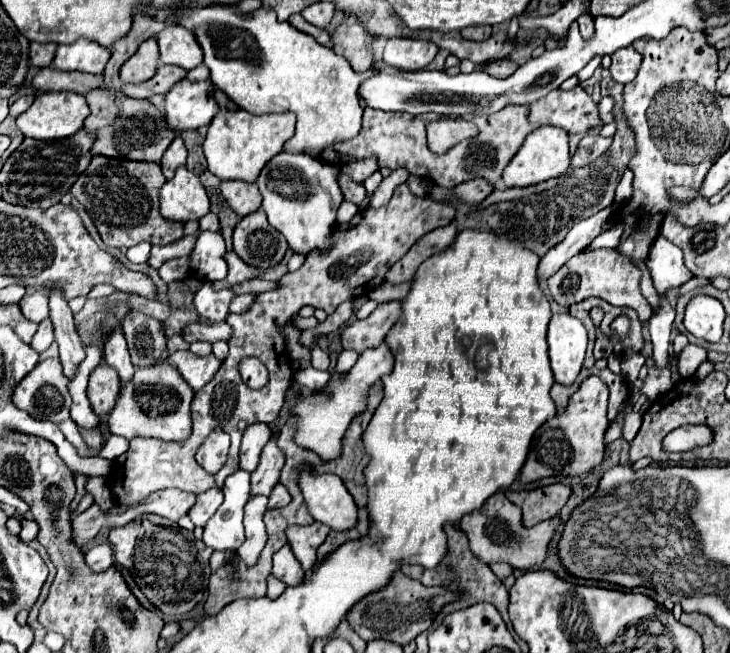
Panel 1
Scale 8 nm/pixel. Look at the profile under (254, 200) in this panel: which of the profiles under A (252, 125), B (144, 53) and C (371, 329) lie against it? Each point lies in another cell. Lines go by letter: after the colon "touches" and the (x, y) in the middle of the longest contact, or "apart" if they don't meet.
A: touches (239, 180)
B: apart
C: apart

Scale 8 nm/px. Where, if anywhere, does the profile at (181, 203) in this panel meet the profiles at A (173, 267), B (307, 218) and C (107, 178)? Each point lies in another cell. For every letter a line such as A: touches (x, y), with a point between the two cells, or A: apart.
A: apart
B: apart
C: touches (159, 208)

